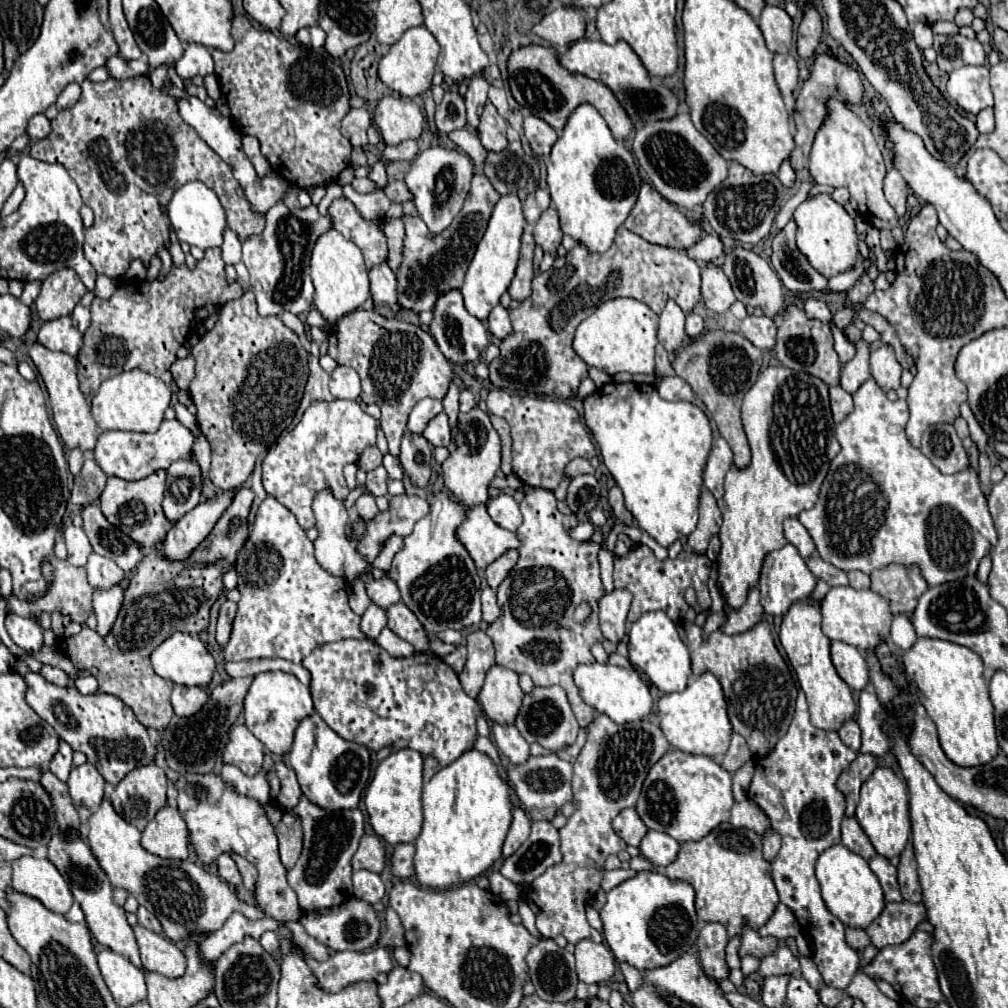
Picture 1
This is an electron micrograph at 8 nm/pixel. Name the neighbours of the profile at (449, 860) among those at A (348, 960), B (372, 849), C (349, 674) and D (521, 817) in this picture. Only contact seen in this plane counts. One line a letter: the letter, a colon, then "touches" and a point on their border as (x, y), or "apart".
A: apart
B: apart
C: touches (458, 757)
D: touches (506, 833)

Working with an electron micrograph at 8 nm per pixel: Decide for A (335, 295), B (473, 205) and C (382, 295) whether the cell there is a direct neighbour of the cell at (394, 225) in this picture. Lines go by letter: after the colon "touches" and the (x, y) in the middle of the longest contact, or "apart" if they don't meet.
A: apart
B: touches (402, 244)
C: touches (390, 267)

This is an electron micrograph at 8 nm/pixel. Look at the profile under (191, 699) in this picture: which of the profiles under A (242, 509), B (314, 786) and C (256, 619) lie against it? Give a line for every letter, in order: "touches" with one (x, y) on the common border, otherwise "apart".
A: touches (170, 701)
B: apart
C: apart

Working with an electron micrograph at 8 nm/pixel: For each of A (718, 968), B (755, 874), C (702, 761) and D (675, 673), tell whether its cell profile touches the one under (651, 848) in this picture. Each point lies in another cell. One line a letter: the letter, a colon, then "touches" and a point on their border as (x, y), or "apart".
A: apart
B: touches (675, 858)
C: touches (666, 834)
D: apart

